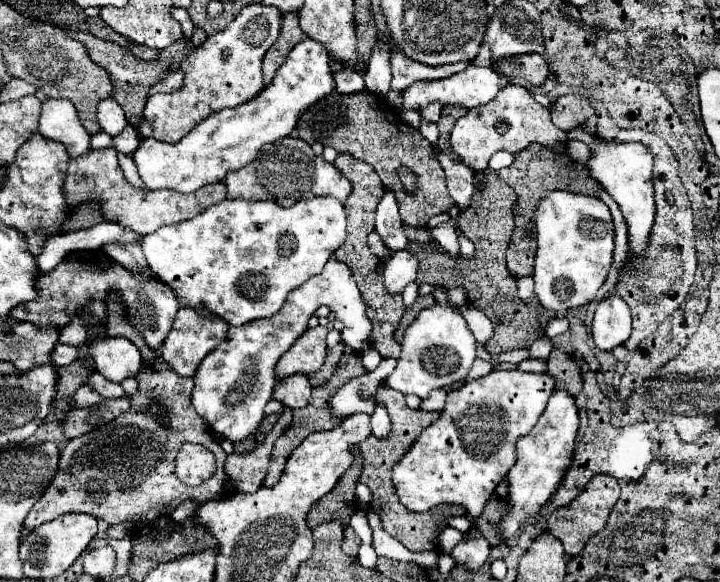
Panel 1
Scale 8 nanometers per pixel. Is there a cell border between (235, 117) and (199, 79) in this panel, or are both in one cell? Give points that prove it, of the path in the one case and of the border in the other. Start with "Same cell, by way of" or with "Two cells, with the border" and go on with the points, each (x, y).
Two cells, with the border (193, 130), (200, 122), (203, 122), (208, 116), (216, 112), (247, 104), (249, 101), (252, 101), (252, 98), (258, 96), (263, 89)

